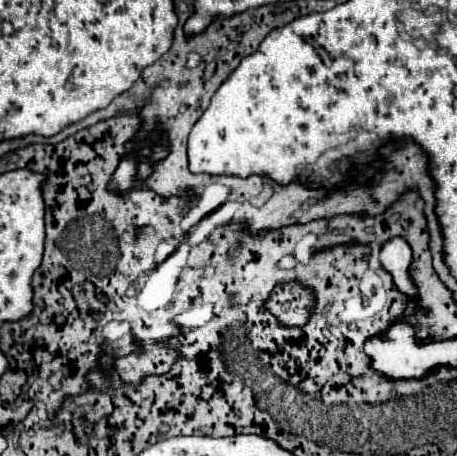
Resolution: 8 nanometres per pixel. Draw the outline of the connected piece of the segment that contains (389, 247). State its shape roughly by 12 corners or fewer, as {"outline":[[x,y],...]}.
{"outline":[[405,239],[387,241],[379,261],[391,273],[399,291],[415,299],[407,279],[411,247]]}

